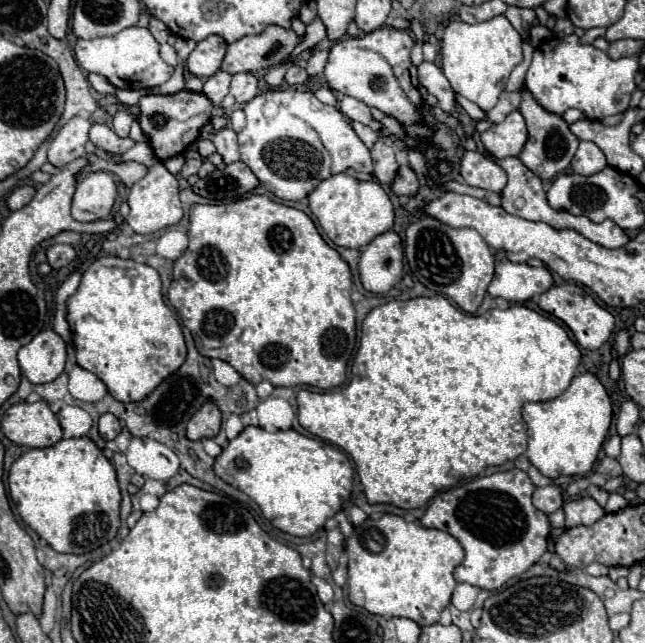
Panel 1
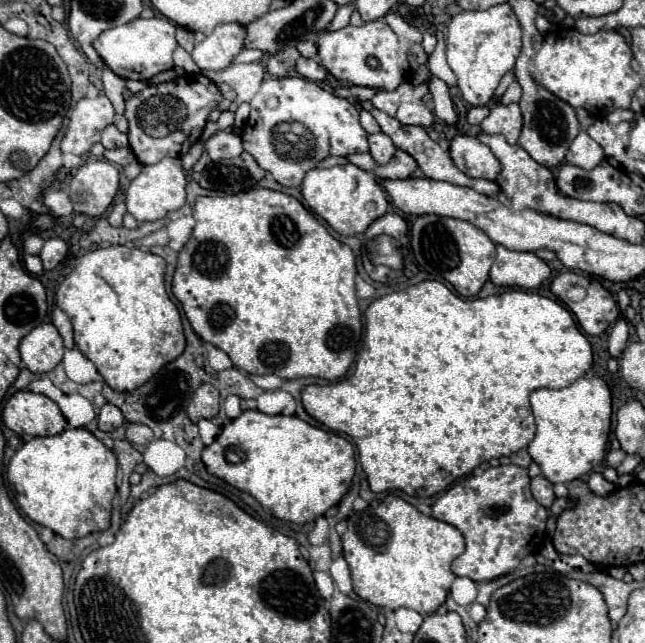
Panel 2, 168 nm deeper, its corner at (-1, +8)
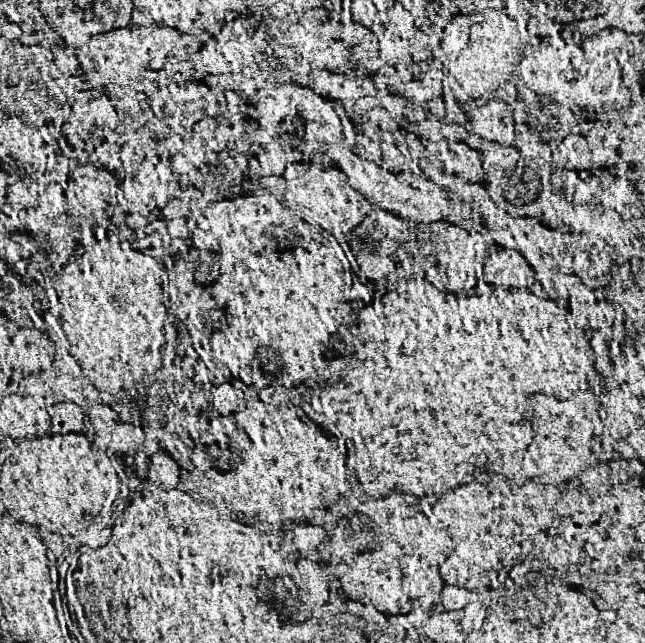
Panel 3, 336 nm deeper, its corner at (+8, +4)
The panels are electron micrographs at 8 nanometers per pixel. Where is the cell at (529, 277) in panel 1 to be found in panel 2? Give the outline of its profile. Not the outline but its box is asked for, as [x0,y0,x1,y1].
[491,245,551,289]

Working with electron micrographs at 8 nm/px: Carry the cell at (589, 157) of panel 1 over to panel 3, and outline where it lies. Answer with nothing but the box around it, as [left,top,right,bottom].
[552,133,594,171]

